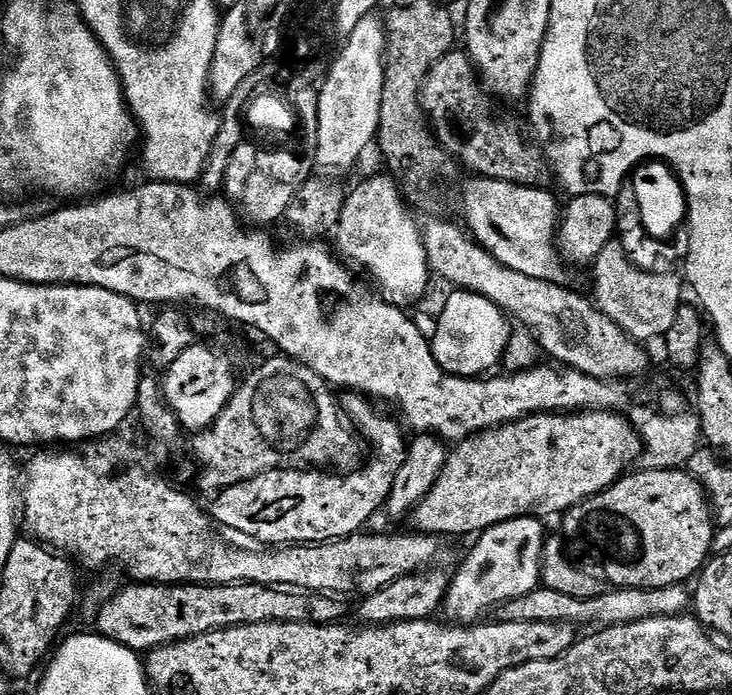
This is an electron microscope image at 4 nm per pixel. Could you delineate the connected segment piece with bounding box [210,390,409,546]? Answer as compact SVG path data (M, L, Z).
M351 390L345 391L342 396L342 411L347 417L349 421L354 425L355 431L359 433L361 437L366 441L368 439L368 444L372 447L372 461L365 463L363 467L359 470L353 471L351 474L333 474L328 470L305 470L302 468L273 468L269 470L266 474L258 474L254 478L250 478L246 482L242 482L241 484L235 484L234 486L230 486L229 488L223 489L215 497L216 500L212 504L212 508L210 507L210 515L215 521L217 525L221 529L224 528L233 528L236 532L241 532L244 536L253 536L256 540L261 540L261 545L264 546L299 546L302 544L327 544L334 540L341 540L342 538L346 538L347 536L355 536L357 533L361 531L360 528L364 523L367 522L368 519L371 518L372 515L375 514L376 511L383 509L388 502L388 495L390 494L390 490L394 486L394 478L398 478L398 470L402 470L402 462L406 462L406 458L408 457L408 445L409 441L407 439L404 440L404 432L405 429L402 427L401 421L397 419L395 415L387 416L384 412L379 412L378 409L375 408L377 405L373 403L369 397Z

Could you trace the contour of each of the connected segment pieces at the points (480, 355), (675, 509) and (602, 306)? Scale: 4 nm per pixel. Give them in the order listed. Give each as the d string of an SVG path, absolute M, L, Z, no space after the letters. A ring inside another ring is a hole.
M452 290L449 293L436 324L436 333L430 336L434 358L442 370L455 376L483 377L504 359L504 351L514 335L513 329L508 329L509 317L494 302L477 292Z
M644 468L639 471L621 476L606 491L563 513L562 535L573 553L588 551L600 555L602 575L612 588L665 588L691 581L712 552L714 517L708 494L687 470Z
M612 239L598 254L594 262L596 268L596 296L594 303L601 312L610 318L610 322L618 325L627 336L641 342L649 342L655 336L667 337L670 326L674 326L674 318L678 318L678 310L682 307L680 300L686 296L686 284L672 270L644 271L628 260L619 239Z

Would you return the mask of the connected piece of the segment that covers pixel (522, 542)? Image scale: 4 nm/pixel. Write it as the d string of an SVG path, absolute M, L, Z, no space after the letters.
M519 516L501 524L490 526L475 537L476 545L468 552L468 557L460 564L456 576L451 577L448 585L448 597L442 605L443 615L448 615L452 622L459 622L464 626L471 626L481 619L484 611L495 610L501 604L510 602L514 598L522 598L522 594L530 594L535 588L541 587L540 567L544 557L545 521L534 516Z

